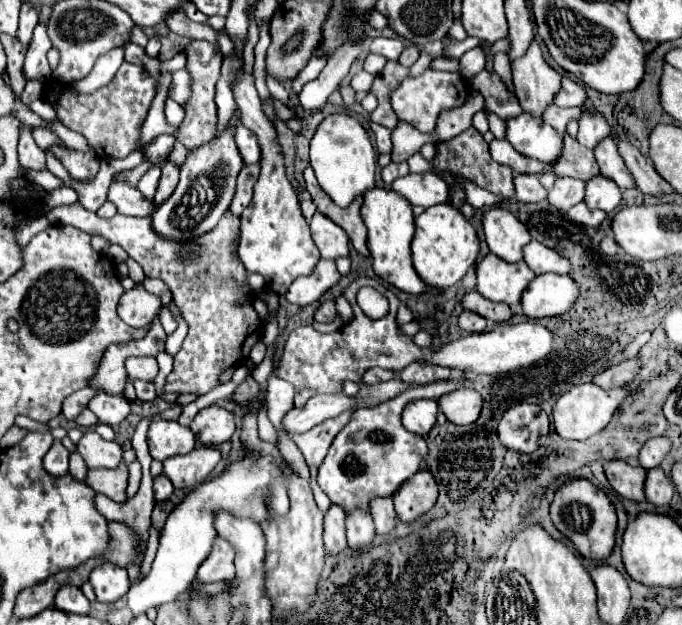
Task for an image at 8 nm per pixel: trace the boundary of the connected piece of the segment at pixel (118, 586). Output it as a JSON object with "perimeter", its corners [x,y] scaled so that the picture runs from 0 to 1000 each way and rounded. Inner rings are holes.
{"perimeter":[[[151,899],[130,918],[130,931],[145,963],[169,963],[186,950],[192,931],[186,912],[172,909],[166,899]]]}

